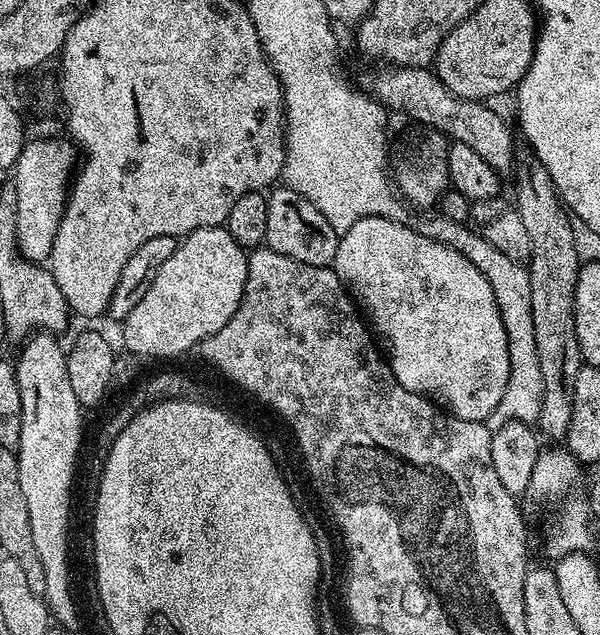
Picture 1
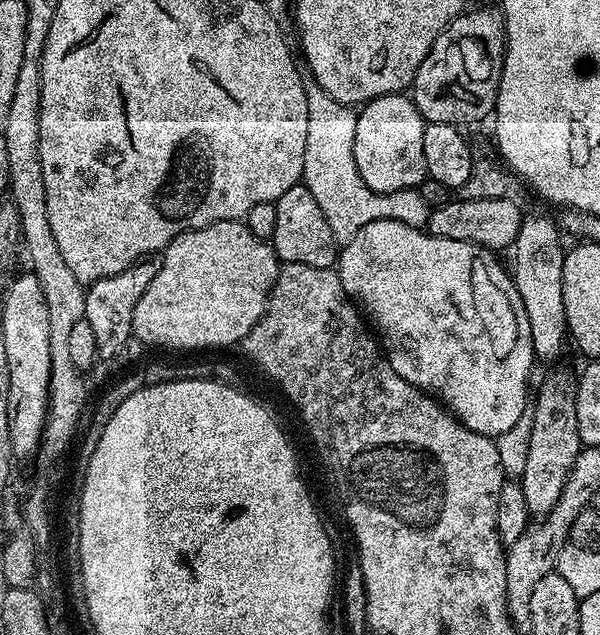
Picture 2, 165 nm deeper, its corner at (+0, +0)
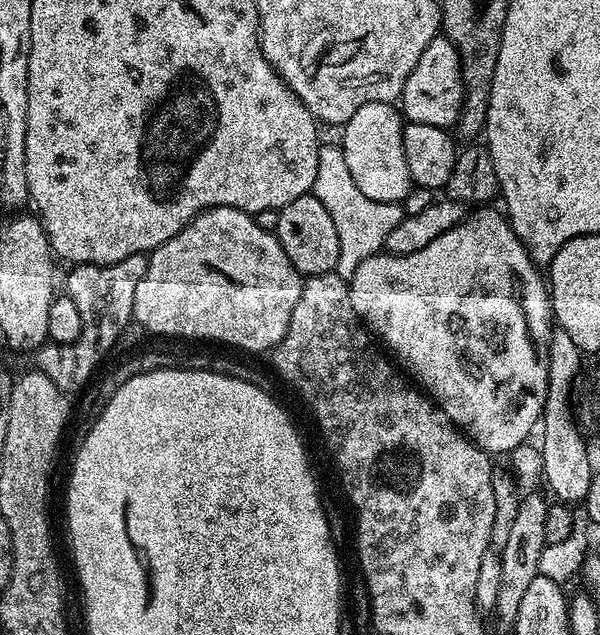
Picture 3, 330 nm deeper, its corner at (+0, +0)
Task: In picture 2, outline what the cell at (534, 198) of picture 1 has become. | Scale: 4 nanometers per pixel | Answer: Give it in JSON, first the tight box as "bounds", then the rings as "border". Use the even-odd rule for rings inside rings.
{"bounds":[518,372,582,518],"border":[[[552,372],[549,374],[548,377],[545,378],[544,381],[540,384],[540,389],[535,389],[534,392],[534,399],[531,401],[530,404],[530,411],[532,413],[532,425],[530,426],[530,450],[526,454],[526,470],[523,472],[523,474],[518,477],[518,483],[520,486],[520,489],[522,490],[522,494],[524,495],[524,498],[526,500],[526,506],[528,507],[529,513],[533,517],[536,518],[543,518],[547,516],[548,512],[552,509],[554,506],[554,502],[558,502],[558,498],[562,494],[562,486],[566,482],[566,478],[568,477],[568,472],[572,469],[574,466],[574,462],[578,458],[578,454],[580,453],[580,449],[582,447],[580,443],[580,435],[578,434],[578,418],[576,417],[576,398],[574,395],[574,376],[571,376],[568,372]]]}

